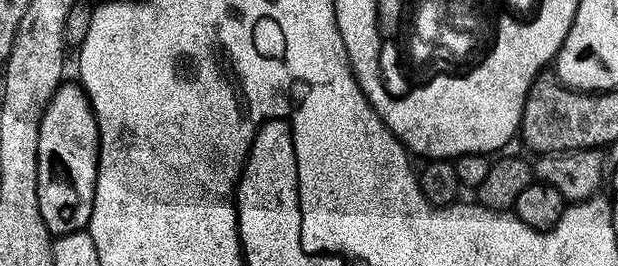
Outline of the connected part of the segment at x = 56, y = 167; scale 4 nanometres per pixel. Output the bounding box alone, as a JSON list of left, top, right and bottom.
[37,85,99,236]

